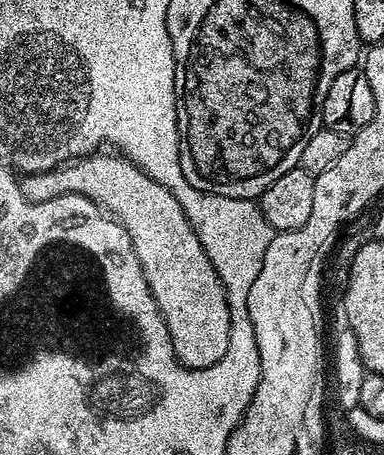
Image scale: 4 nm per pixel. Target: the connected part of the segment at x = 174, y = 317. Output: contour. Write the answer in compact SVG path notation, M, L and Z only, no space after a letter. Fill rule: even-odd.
M99 151L79 157L43 173L27 173L18 181L18 186L23 198L34 201L47 201L65 193L84 195L99 209L113 217L117 224L124 227L124 231L128 231L128 240L136 251L136 259L140 263L144 279L168 327L174 356L178 358L180 364L188 369L200 369L212 367L220 363L220 359L224 359L230 335L230 312L226 289L220 283L220 275L216 275L216 267L212 267L196 231L192 231L180 203L176 203L176 195L172 195L168 187L156 183L156 179L152 179L143 169L135 167L133 160L110 151Z

